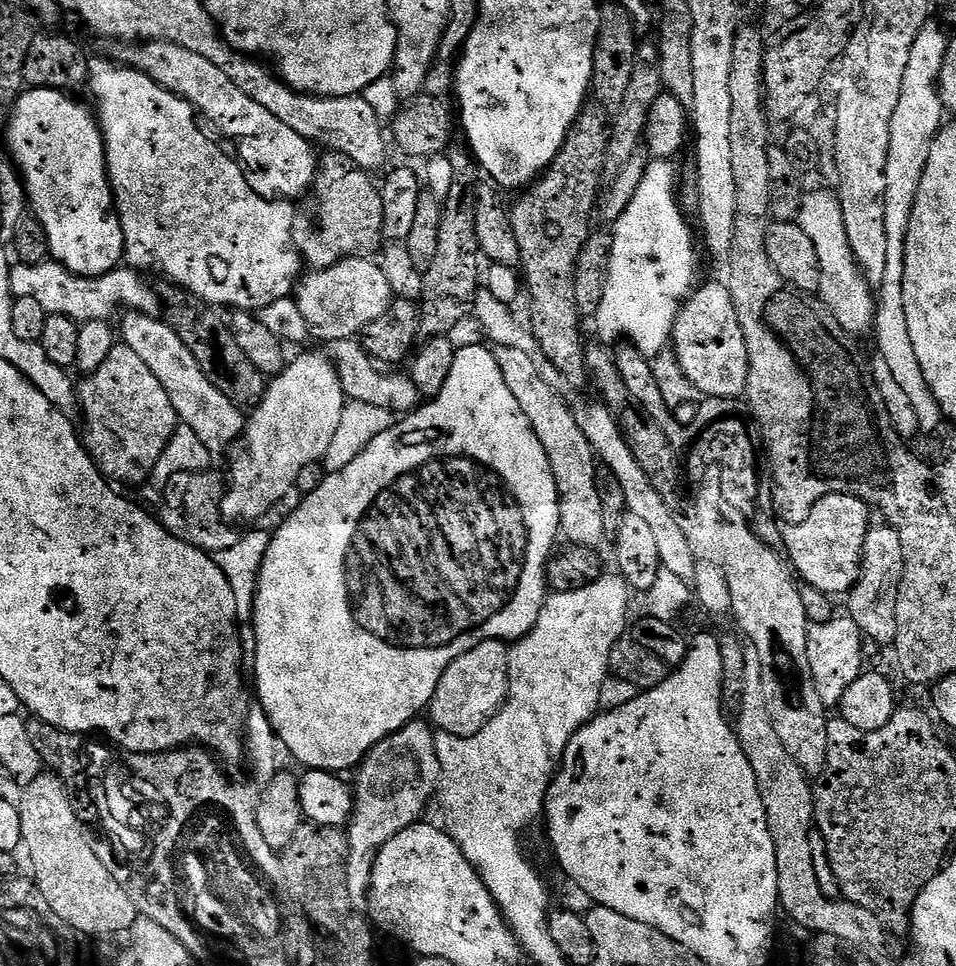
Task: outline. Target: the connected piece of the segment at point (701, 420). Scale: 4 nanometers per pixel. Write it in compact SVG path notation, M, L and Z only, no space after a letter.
M629 344L621 345L620 350L617 349L615 353L616 365L619 373L622 374L622 380L626 383L627 389L630 390L633 401L641 406L644 414L659 426L666 434L666 438L671 442L673 448L683 450L684 447L691 447L696 437L700 432L705 431L709 422L715 422L719 419L739 415L742 410L742 404L739 399L718 399L716 397L705 397L700 404L697 405L692 424L686 426L682 424L675 416L677 416L673 409L666 406L663 401L662 390L658 387L658 382L654 379L654 372L651 361L634 346Z

